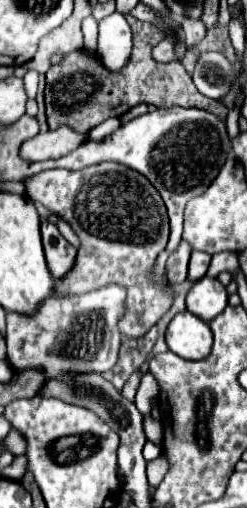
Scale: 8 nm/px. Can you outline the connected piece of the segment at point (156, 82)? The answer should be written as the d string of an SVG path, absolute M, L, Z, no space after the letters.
M130 18L132 34L134 34L134 46L132 54L126 62L126 66L118 72L108 70L102 60L96 54L90 54L88 50L74 50L62 58L58 66L52 66L46 72L46 118L50 130L56 130L60 126L68 126L74 132L86 134L100 122L104 122L110 116L122 116L136 104L152 104L156 108L168 108L168 106L194 106L202 108L206 112L218 114L226 122L228 108L222 102L210 100L202 96L196 86L192 84L192 78L188 78L188 72L182 64L160 64L152 58L152 48L160 42L160 32L148 22L138 22L136 18Z

